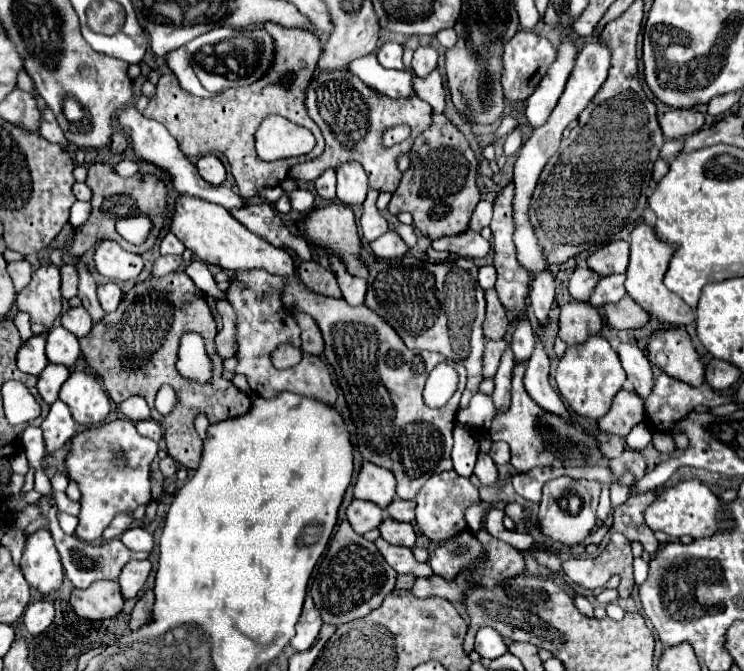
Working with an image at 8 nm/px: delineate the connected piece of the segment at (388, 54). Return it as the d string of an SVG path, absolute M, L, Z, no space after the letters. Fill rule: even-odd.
M384 42L378 50L378 62L386 68L394 68L394 70L404 70L406 66L402 62L402 46L396 42Z

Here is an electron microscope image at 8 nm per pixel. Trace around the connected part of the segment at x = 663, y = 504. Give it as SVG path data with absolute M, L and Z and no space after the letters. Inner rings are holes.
M686 480L686 482L680 482L672 488L664 490L652 502L652 506L648 506L646 524L652 530L666 532L674 540L678 540L684 534L690 534L692 538L702 538L702 536L712 536L716 532L716 528L722 526L722 522L718 522L720 510L722 510L722 506L718 504L718 498L712 494L712 490L706 484L702 484L698 480Z

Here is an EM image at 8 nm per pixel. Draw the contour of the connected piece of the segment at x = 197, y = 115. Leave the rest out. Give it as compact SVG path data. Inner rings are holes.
M266 22L264 28L272 34L276 42L276 60L274 60L272 70L268 70L268 74L260 82L256 82L256 86L226 90L224 94L204 100L182 90L178 78L172 72L166 72L158 80L156 98L150 100L148 108L142 112L146 118L154 118L162 122L166 130L178 140L180 150L186 156L194 158L194 156L222 152L230 164L230 172L244 200L258 197L258 192L262 188L280 185L286 180L288 170L294 164L294 160L266 162L256 156L254 132L268 114L280 114L288 118L290 122L300 122L300 126L308 128L316 136L316 148L310 154L302 156L302 162L314 160L316 156L324 152L324 138L320 134L320 128L308 118L306 106L304 106L304 90L308 88L312 72L316 70L322 44L316 38L316 34L310 30L284 28L274 22ZM266 176L272 176L272 178L266 178Z

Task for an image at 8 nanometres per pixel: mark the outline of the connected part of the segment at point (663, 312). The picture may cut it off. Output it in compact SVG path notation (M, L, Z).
M640 222L632 230L632 240L630 240L630 266L628 266L628 272L626 272L626 292L644 310L650 310L652 316L656 316L664 322L670 322L674 326L686 326L686 324L692 322L692 310L688 308L688 304L684 304L684 300L680 296L672 294L662 284L662 278L668 270L668 264L670 264L670 258L672 258L674 250L676 250L676 246L660 240L650 224Z

